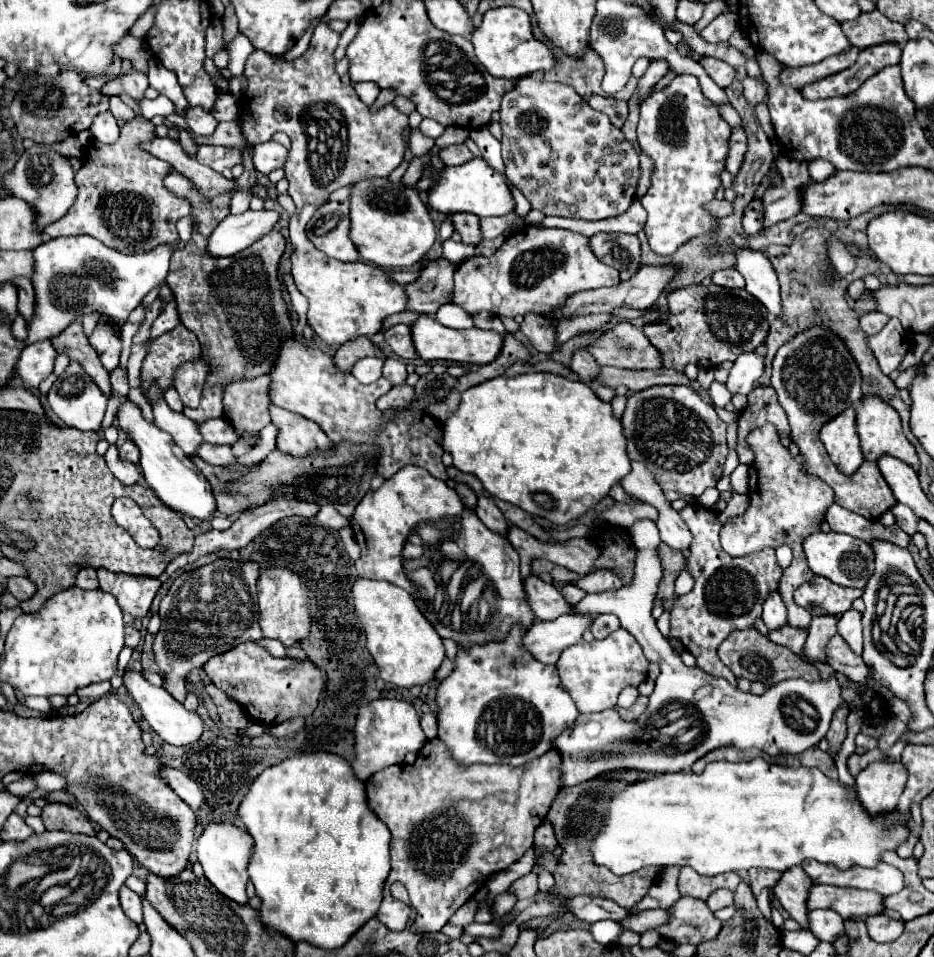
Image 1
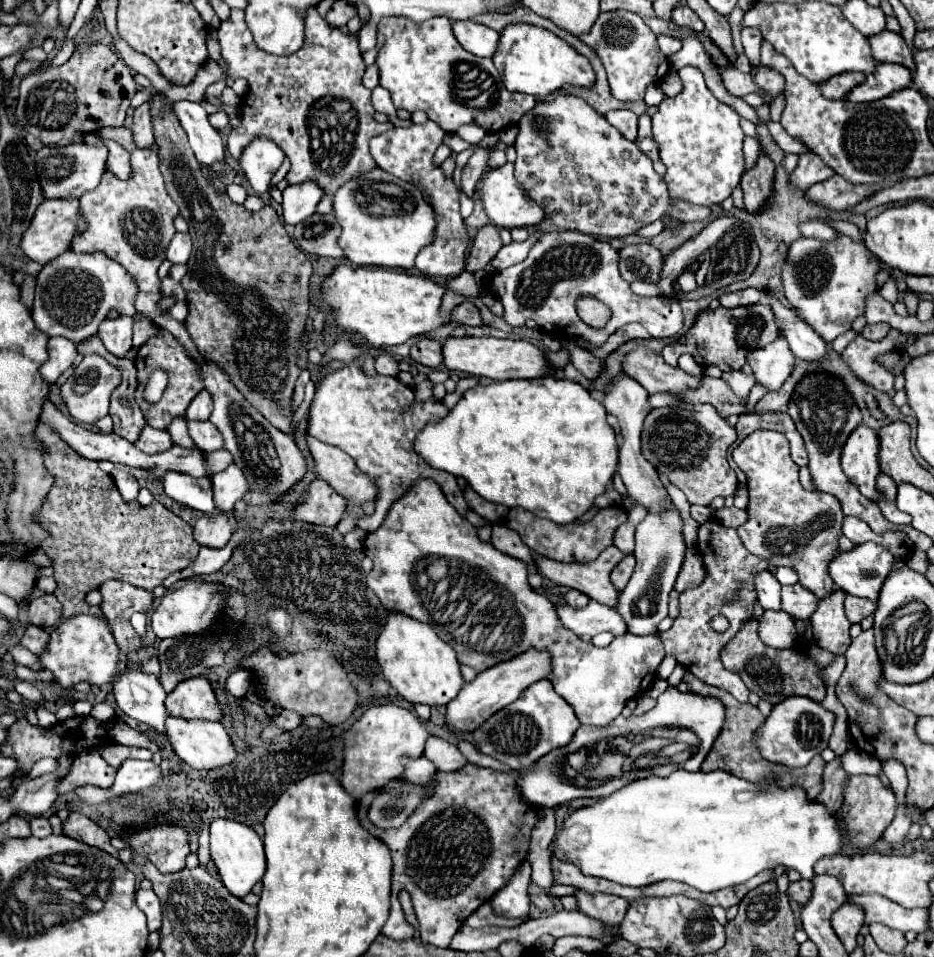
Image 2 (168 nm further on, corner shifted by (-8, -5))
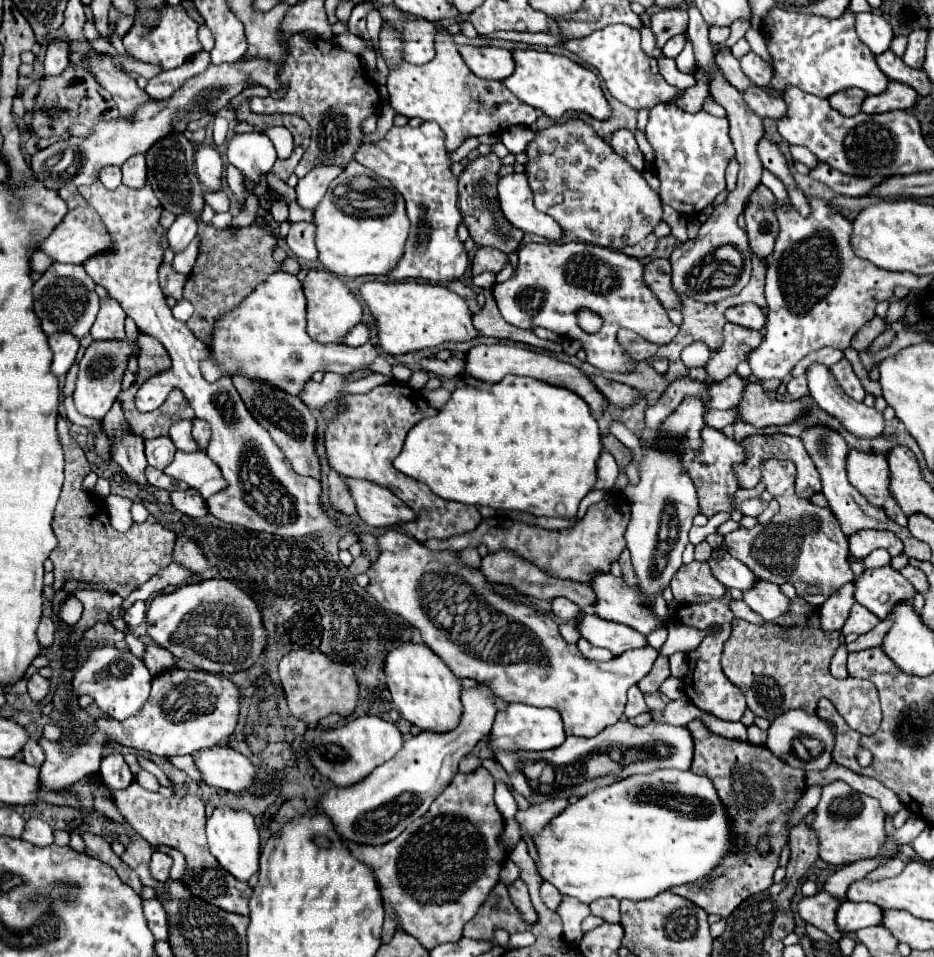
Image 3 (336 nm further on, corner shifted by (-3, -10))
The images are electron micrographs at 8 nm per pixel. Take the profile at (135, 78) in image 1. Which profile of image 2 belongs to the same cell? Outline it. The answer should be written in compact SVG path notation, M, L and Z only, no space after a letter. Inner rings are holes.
M147 101L135 109L131 131L137 147L149 147L153 143L153 115L151 105L147 105Z

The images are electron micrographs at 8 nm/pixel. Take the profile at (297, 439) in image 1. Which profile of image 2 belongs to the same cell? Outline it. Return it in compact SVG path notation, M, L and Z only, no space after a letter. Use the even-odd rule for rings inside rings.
M305 433L305 441L313 455L315 475L319 479L329 481L329 485L339 495L343 495L355 505L361 505L363 501L371 501L377 497L373 481L357 469L355 461L347 453L343 453L339 447L319 441L309 433Z

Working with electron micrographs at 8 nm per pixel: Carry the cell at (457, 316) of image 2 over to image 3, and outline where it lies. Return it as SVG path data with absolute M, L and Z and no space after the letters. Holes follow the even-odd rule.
M484 289L482 293L485 295L486 301L484 308L480 314L474 314L474 322L476 322L476 328L480 330L482 336L494 336L494 338L508 338L508 340L514 340L514 342L524 342L528 346L536 346L536 348L544 348L544 350L550 350L550 352L560 352L560 344L552 344L548 340L540 340L532 330L520 330L512 324L508 324L496 302L490 289Z

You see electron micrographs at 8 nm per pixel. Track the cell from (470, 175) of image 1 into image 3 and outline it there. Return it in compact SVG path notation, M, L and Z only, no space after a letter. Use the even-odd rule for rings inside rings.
M510 174L504 176L498 184L498 196L500 196L500 208L504 210L504 216L512 226L532 232L538 236L544 236L550 242L556 242L564 236L560 224L534 208L534 194L528 184L526 174Z

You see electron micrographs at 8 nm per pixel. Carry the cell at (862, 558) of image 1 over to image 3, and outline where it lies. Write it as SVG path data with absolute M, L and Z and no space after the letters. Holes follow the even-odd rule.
M892 566L866 570L854 580L856 602L872 610L880 620L888 618L896 604L912 602L916 596L914 586Z

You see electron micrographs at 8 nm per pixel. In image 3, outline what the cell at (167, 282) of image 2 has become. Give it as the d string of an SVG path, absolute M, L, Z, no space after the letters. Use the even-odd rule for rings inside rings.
M166 262L160 264L158 276L160 276L162 292L164 292L166 296L172 296L172 298L180 300L180 298L182 298L182 288L184 288L184 282L188 280L188 276L178 274L178 272L172 268L172 264L166 264Z

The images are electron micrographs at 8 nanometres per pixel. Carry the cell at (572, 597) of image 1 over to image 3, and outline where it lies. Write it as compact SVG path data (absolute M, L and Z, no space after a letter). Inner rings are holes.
M554 598L552 600L552 612L562 620L562 622L572 622L574 618L576 618L576 614L580 612L580 608L574 604L574 602L570 602L568 598Z

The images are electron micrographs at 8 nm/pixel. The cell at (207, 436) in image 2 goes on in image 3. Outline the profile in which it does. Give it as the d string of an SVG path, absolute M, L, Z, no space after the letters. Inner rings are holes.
M180 420L180 422L172 424L170 438L178 450L182 450L182 452L194 452L196 450L196 442L194 442L190 432L192 432L192 420Z

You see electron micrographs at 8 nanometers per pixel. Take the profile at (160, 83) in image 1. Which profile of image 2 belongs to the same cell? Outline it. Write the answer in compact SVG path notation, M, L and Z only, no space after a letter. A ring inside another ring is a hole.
M175 101L171 103L173 113L177 115L181 127L189 135L191 149L199 163L211 165L213 161L219 161L225 157L225 147L219 131L215 131L209 121L207 113L201 103L193 101Z

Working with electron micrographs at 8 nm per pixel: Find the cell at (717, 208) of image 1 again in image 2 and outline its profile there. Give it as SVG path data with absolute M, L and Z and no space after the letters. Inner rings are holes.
M559 93L553 101L541 101L529 109L517 125L519 133L513 145L517 151L515 179L519 185L523 185L527 195L539 207L543 207L545 217L551 219L559 229L573 229L595 237L625 237L643 225L657 221L661 215L671 215L681 221L705 221L711 217L709 207L683 201L671 203L667 185L663 177L655 173L653 161L577 95Z

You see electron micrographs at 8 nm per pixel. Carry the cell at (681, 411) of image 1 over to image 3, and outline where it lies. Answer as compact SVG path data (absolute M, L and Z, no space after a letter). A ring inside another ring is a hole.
M706 426L702 430L702 452L700 454L692 454L692 452L684 452L684 466L688 468L692 480L694 480L694 486L696 486L696 492L698 492L698 498L700 498L700 514L712 518L714 514L718 512L728 512L732 514L734 510L740 510L742 516L752 516L752 518L758 518L764 510L766 510L766 502L756 496L756 498L750 498L750 500L744 500L744 502L736 502L734 494L736 490L740 490L740 484L738 484L738 476L734 472L734 464L742 464L744 458L746 458L746 452L742 448L742 444L738 444L736 440L732 438L726 438L722 432Z

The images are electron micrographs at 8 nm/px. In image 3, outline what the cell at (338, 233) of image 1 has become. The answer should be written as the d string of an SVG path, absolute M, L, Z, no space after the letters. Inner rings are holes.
M290 222L290 232L288 232L288 248L304 260L316 260L316 244L314 244L314 226L312 222Z

